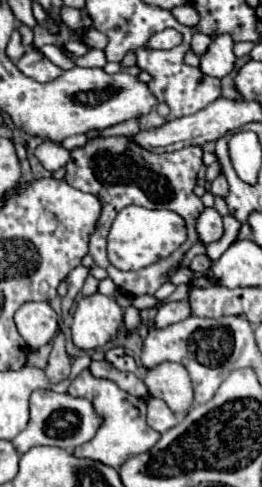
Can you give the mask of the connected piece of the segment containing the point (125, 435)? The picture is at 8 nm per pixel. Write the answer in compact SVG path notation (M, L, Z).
M85 368L79 376L75 376L71 380L69 392L73 396L81 396L81 398L91 400L95 410L105 418L105 422L99 428L97 436L93 440L85 442L83 446L75 448L75 456L99 460L99 462L103 462L107 466L119 468L127 458L133 458L137 454L147 452L159 440L161 434L157 430L151 430L151 426L147 426L147 422L145 422L145 400L123 392L113 380L97 378L97 376L91 374L89 368Z

